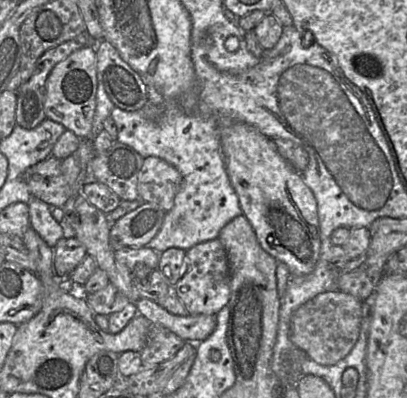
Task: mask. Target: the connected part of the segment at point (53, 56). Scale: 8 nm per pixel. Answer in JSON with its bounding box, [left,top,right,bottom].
[16,33,89,129]

